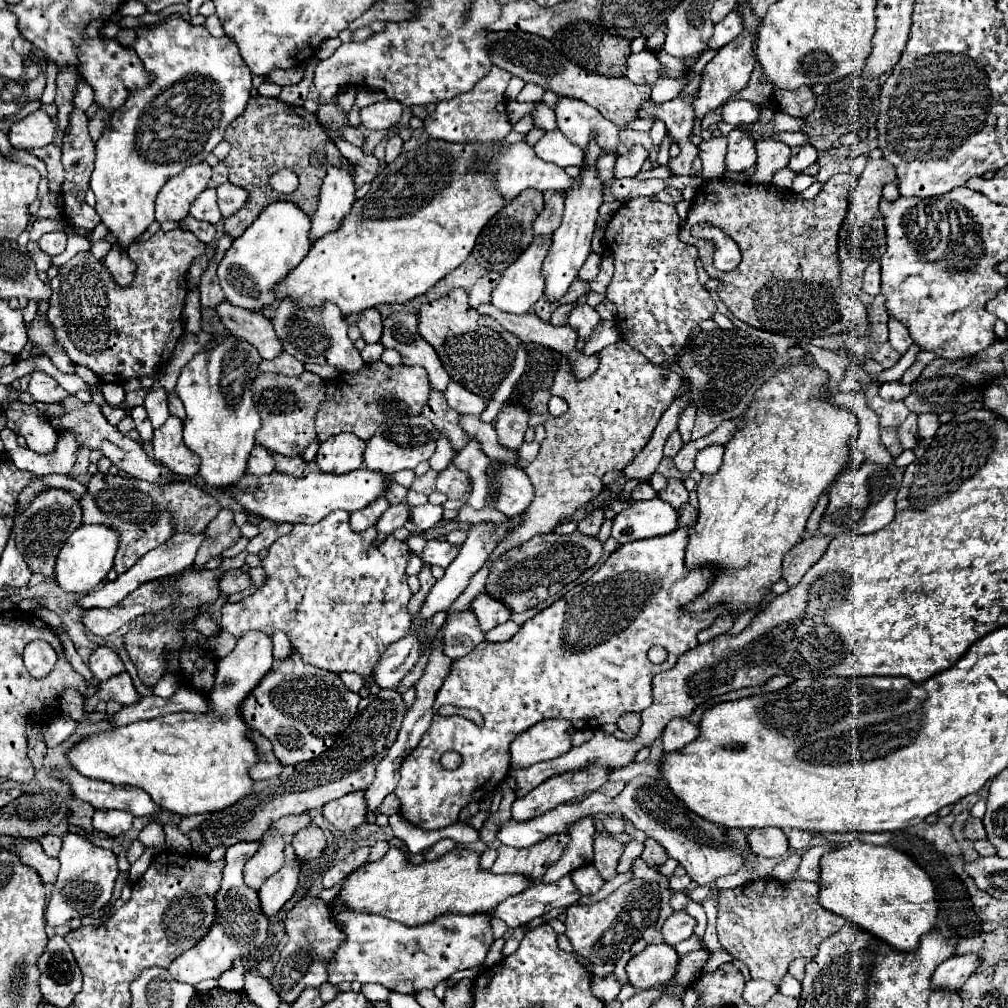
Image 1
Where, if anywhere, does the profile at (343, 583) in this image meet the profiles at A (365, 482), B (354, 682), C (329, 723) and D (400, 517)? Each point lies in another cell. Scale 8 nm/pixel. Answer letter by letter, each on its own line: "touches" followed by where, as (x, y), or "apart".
A: touches (322, 518)
B: touches (356, 673)
C: touches (312, 664)
D: touches (377, 535)

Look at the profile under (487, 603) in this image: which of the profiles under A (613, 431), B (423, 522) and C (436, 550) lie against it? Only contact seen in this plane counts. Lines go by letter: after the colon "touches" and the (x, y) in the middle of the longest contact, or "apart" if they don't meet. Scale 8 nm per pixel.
A: touches (475, 599)
B: apart
C: apart

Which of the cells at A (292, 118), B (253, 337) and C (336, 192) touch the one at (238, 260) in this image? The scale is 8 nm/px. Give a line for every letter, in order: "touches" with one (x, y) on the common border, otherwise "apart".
A: touches (266, 207)
B: touches (243, 307)
C: touches (309, 231)

